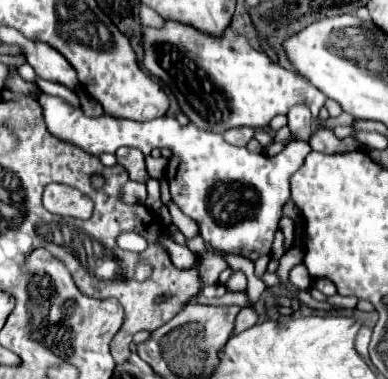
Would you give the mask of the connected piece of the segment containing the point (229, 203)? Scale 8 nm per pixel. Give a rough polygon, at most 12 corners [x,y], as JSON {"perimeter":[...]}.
{"perimeter":[[42,94],[92,155],[170,148],[172,200],[218,250],[270,254],[308,142],[270,158],[172,116],[88,118]]}

